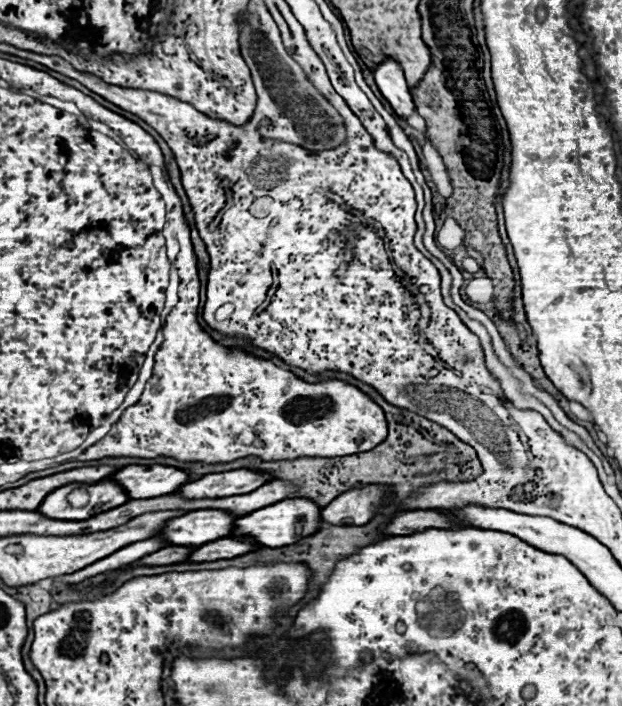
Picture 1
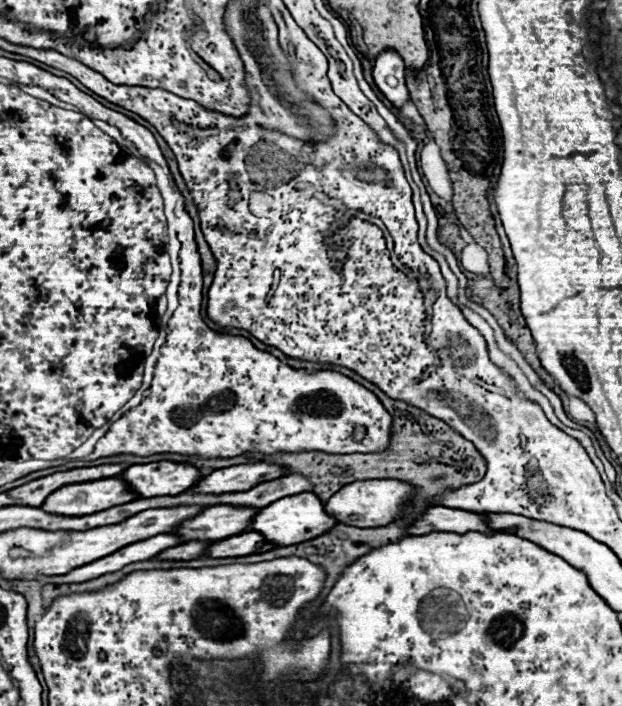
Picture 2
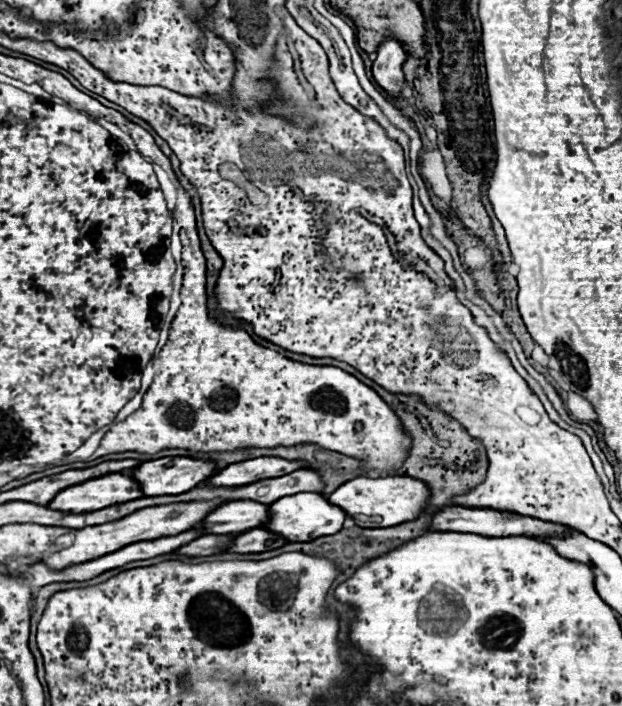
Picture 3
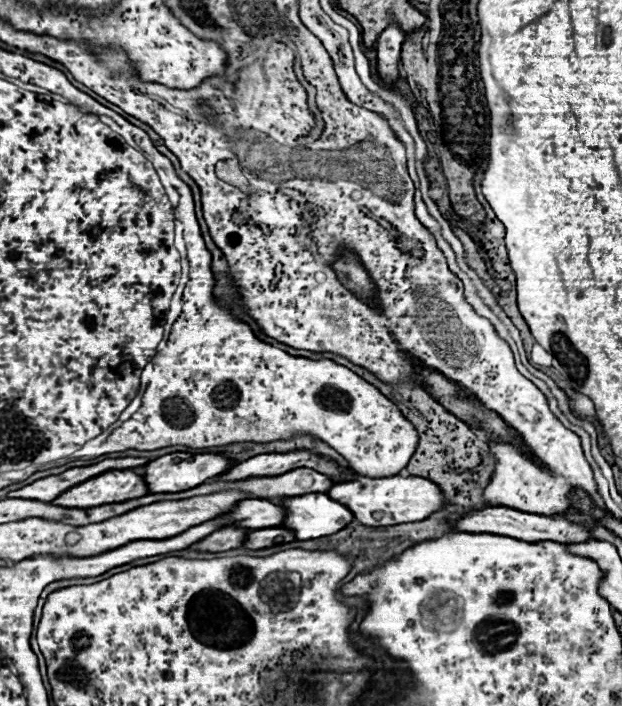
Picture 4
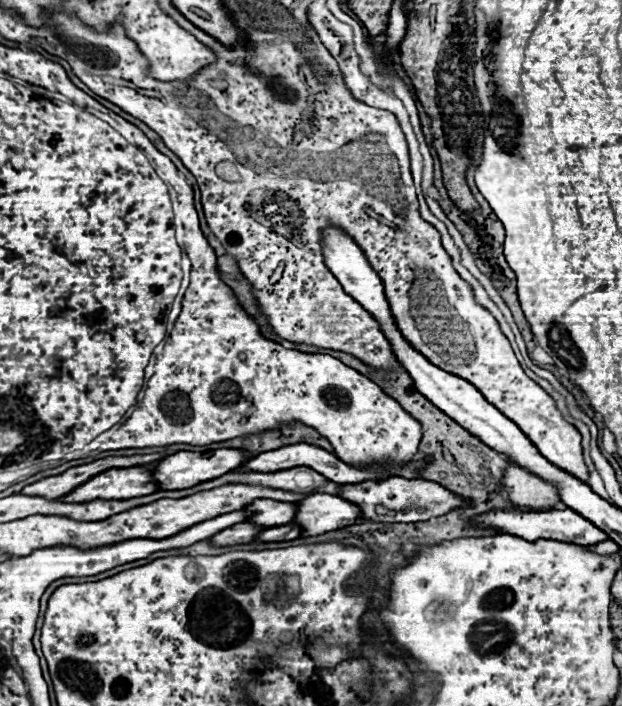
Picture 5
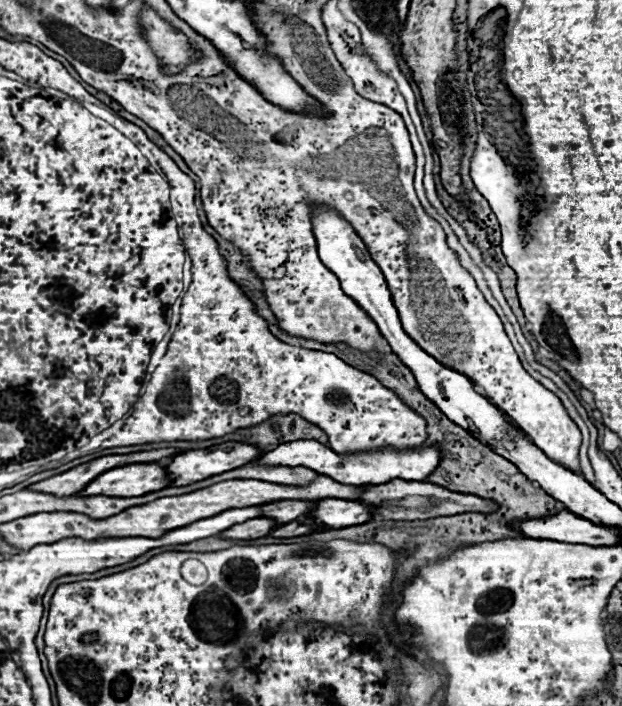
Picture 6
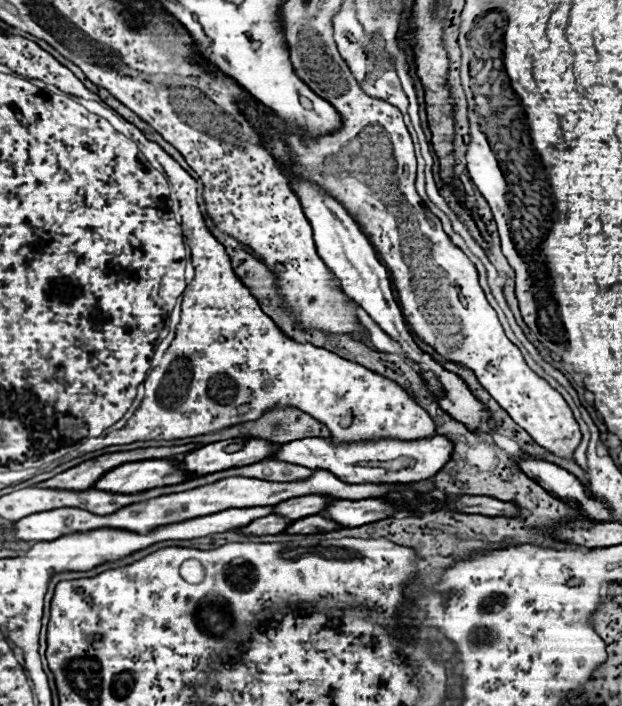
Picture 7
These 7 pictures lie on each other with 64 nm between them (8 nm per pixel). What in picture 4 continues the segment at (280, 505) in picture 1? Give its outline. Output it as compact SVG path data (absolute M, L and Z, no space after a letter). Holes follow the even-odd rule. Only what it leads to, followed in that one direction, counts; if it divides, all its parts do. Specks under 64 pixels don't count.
M302 494L302 496L292 496L280 502L286 508L286 516L282 520L282 528L290 528L294 532L296 540L310 540L310 538L320 538L320 536L330 536L338 530L342 530L346 524L354 520L352 512L338 504L336 500L330 500L328 494Z

